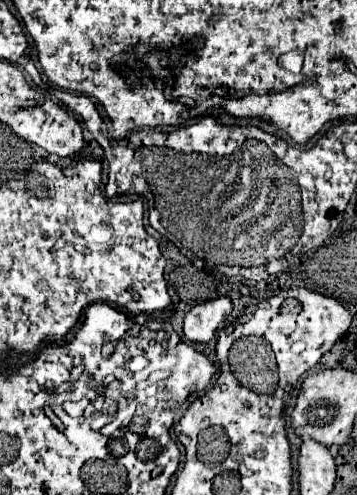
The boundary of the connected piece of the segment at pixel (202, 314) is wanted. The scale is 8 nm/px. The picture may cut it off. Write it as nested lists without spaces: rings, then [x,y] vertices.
[[[218,297],[194,305],[184,317],[184,337],[190,343],[208,343],[230,311],[232,301],[228,297]]]

